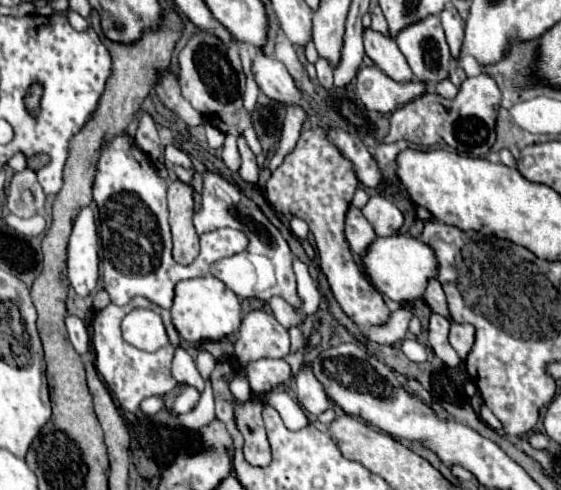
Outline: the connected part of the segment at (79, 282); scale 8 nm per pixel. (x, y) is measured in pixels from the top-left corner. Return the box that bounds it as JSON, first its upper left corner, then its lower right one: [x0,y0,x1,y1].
[68,207,98,295]

